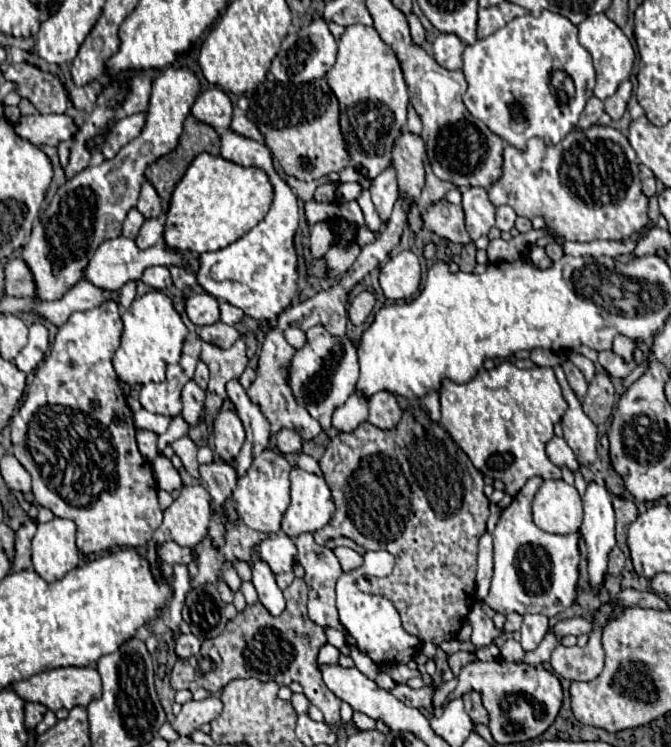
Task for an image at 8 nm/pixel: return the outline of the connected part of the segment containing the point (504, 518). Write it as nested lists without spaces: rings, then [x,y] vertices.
[[[533,477],[513,497],[511,505],[503,509],[497,529],[493,531],[495,571],[489,595],[483,599],[497,613],[543,613],[555,617],[571,607],[577,599],[579,581],[579,535],[551,535],[541,531],[531,519],[531,501],[541,485],[541,477]]]

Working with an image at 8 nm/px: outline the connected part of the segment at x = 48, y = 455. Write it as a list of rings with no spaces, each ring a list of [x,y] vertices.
[[[113,301],[85,313],[73,313],[67,323],[59,327],[51,353],[35,369],[35,379],[25,403],[11,419],[13,455],[33,477],[35,501],[51,509],[53,515],[71,519],[77,525],[77,547],[85,555],[115,547],[137,549],[151,539],[163,519],[157,503],[153,467],[137,449],[133,413],[111,365],[121,331],[119,307]]]

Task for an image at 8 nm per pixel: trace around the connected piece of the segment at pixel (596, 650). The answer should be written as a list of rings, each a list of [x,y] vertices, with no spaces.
[[[607,611],[597,613],[597,627],[589,635],[585,647],[563,647],[557,645],[551,655],[551,667],[555,675],[569,681],[591,681],[603,671],[603,647],[601,647],[601,627],[605,625]]]

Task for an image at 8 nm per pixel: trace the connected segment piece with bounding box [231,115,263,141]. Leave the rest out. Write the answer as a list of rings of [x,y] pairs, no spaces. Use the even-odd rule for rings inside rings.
[[[245,115],[233,117],[231,129],[235,129],[237,133],[241,133],[241,135],[245,135],[245,137],[253,137],[255,141],[261,141],[261,139],[263,139],[263,135],[261,135],[261,131],[257,129],[257,125],[255,125],[253,121],[249,121]]]

